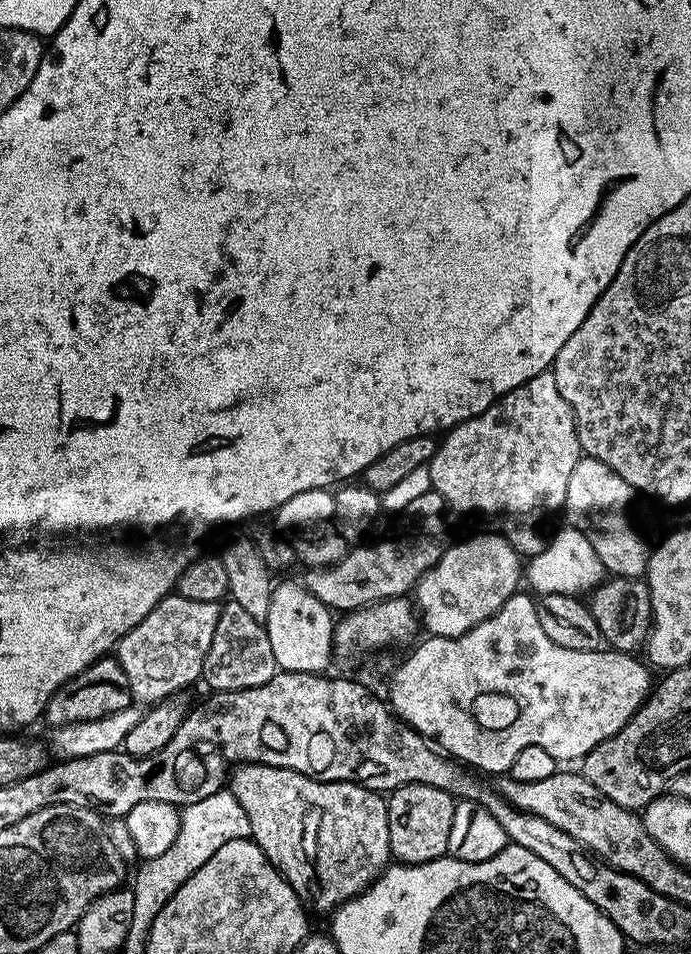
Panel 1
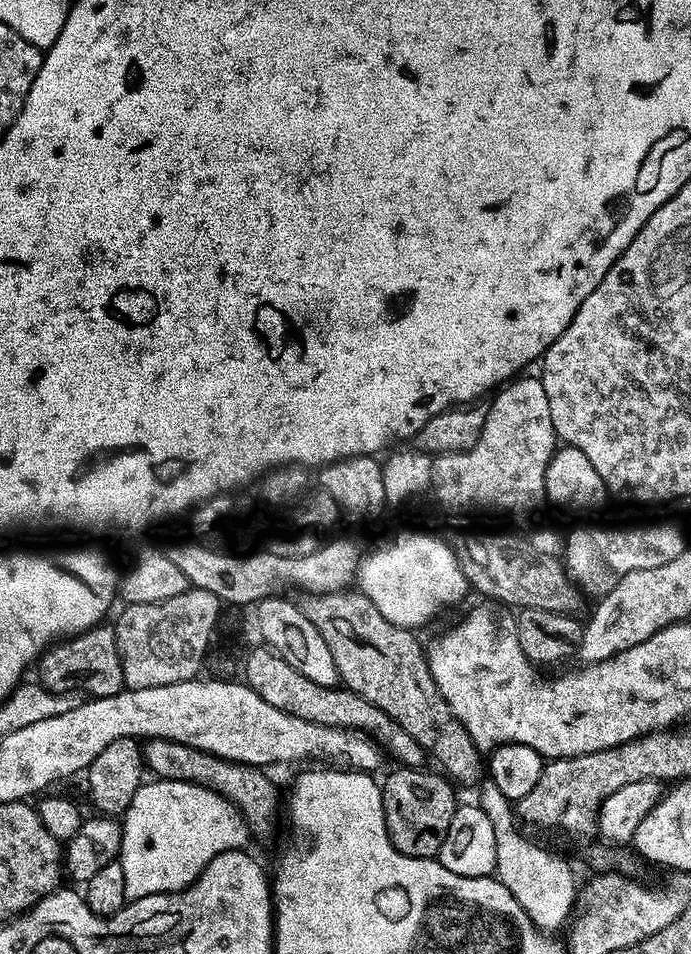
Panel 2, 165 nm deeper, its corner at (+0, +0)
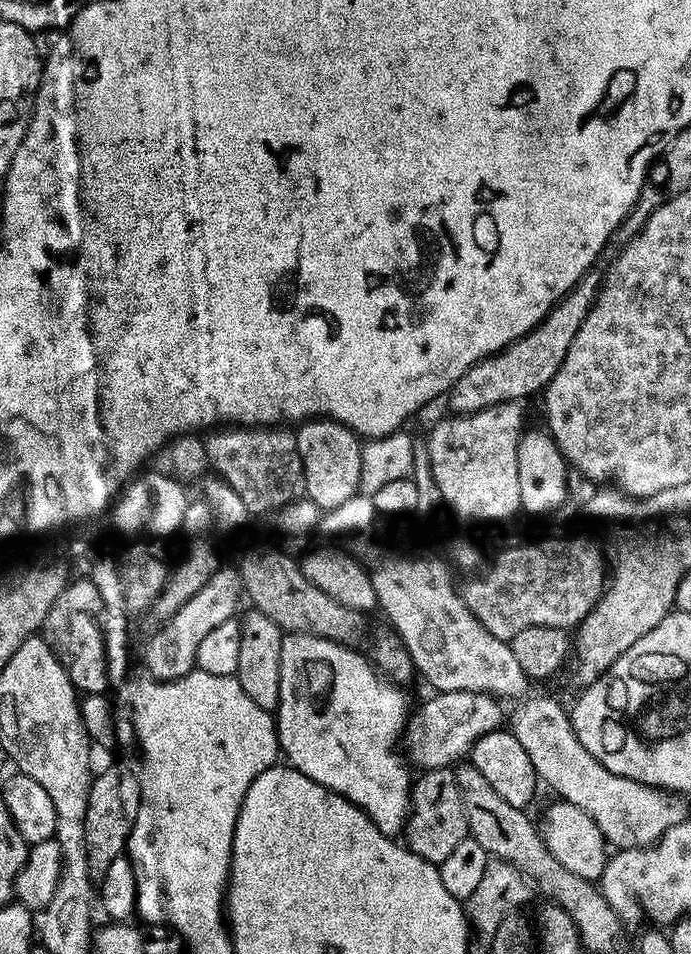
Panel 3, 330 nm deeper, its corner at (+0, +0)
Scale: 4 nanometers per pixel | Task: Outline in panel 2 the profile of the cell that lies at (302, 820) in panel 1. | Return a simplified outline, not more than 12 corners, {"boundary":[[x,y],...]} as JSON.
{"boundary":[[147,739],[157,779],[214,789],[268,838],[282,808],[255,765],[236,764],[168,739]]}

